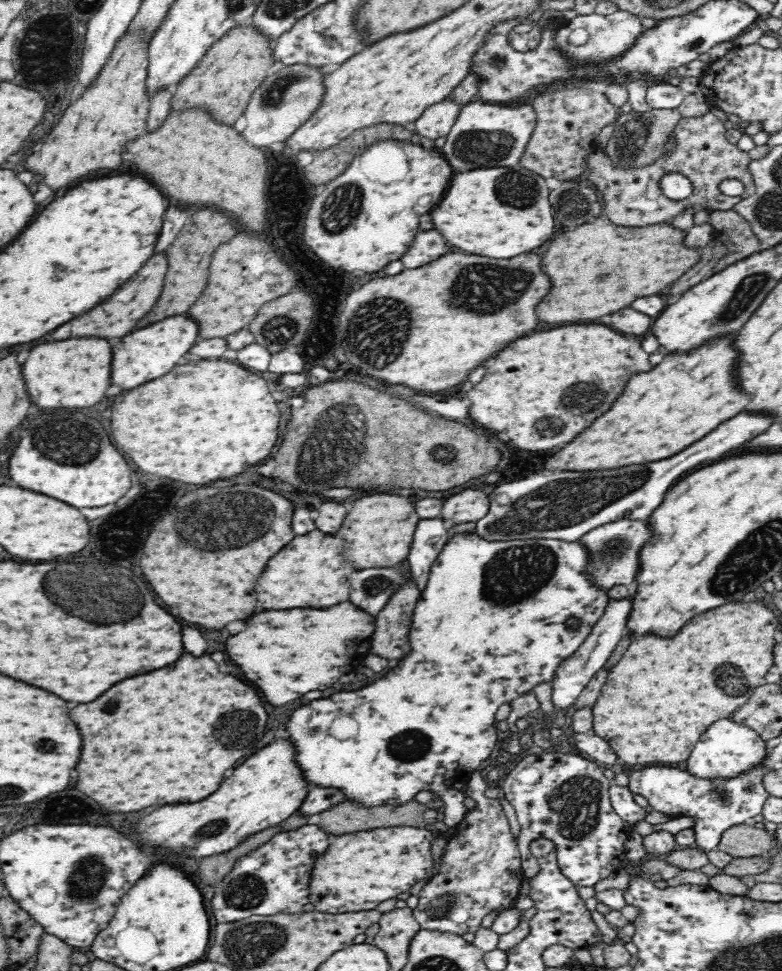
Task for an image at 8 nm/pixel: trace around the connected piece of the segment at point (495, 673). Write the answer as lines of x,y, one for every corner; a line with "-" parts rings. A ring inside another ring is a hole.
457,533
451,536
448,543
444,544
442,552
438,554
430,574
426,588
421,590
420,598
414,606
412,614
412,624
410,624
410,654
398,662
396,668
392,668
386,676
376,680
374,684
354,690
354,692
338,692
332,694
330,698
314,700
308,706
298,708
290,720
288,720
288,736
296,742
295,757
299,767
303,770
303,776
310,785
333,786
340,788
347,800
356,800
362,806
382,806
382,804
404,804
412,800
420,790
432,790
445,802
443,821
446,825
454,826
464,818
467,808
464,804
464,797
467,796
468,780
471,773
478,770
480,765
488,759
494,744
496,744
497,724
494,715
502,704
511,704
518,696
527,692
532,692
537,684
542,682
551,683
556,678
556,670
571,654
574,654
578,647
586,640
591,633
592,627
604,614
608,606
608,593
594,587
592,579
588,575
588,551
579,542
562,542
551,539
529,539
514,541
494,541
488,542
480,535
473,533
-
570,618
580,620
580,630
570,630
566,628
566,622

